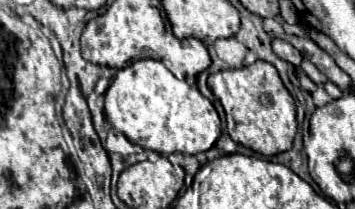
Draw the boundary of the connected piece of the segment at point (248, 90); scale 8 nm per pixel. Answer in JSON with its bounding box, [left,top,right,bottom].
[208,60,296,156]

